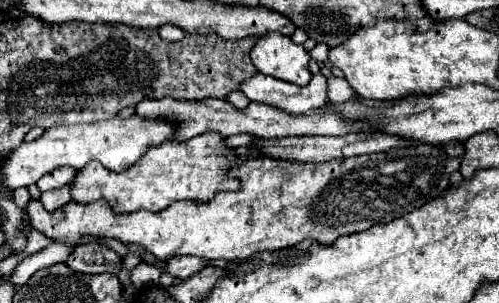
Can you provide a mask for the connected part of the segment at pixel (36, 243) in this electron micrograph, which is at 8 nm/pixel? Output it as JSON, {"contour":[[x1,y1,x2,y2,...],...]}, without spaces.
{"contour":[[30,228,30,238,28,238,28,244,26,244,26,256,42,250,44,246,48,246,46,240,42,240,42,236,38,236,38,232,32,232,32,228]]}

